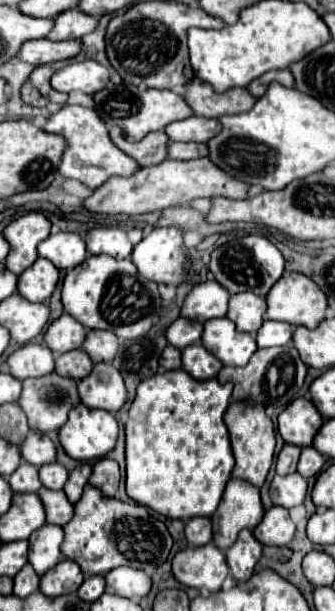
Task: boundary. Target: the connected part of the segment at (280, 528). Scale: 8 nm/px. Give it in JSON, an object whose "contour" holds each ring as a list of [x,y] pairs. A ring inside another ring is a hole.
{"contour":[[[272,507],[266,511],[260,525],[254,529],[256,539],[262,545],[272,547],[286,547],[296,533],[296,525],[288,515],[288,509],[284,507]]]}

